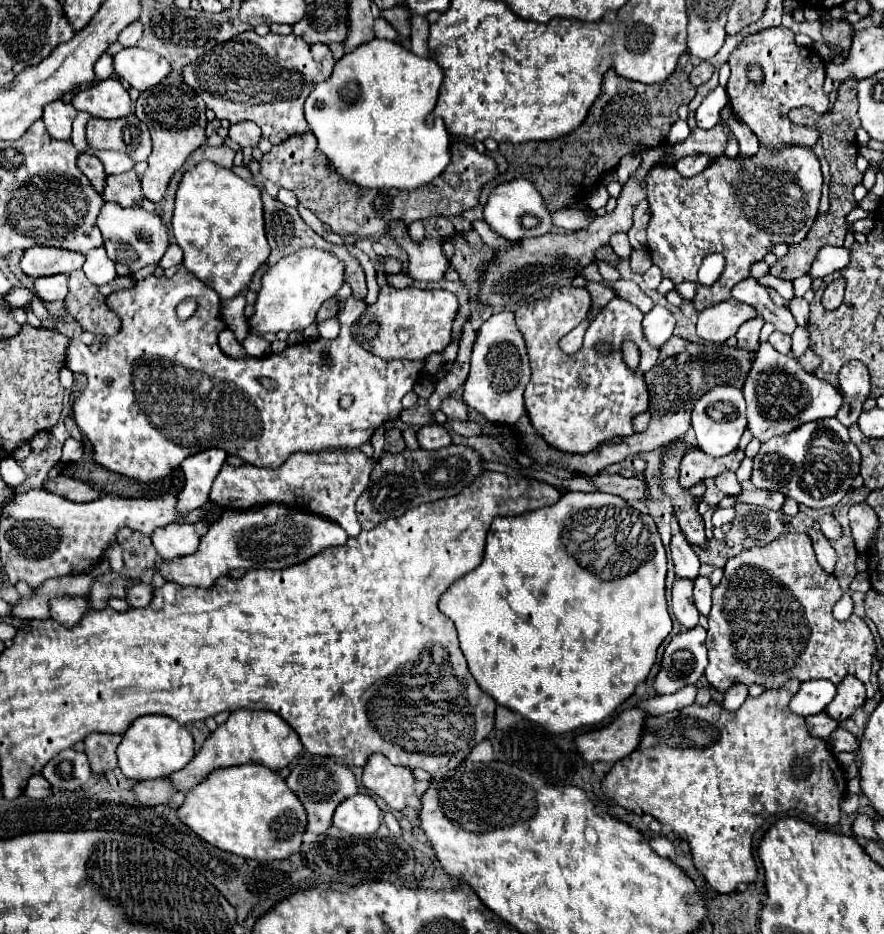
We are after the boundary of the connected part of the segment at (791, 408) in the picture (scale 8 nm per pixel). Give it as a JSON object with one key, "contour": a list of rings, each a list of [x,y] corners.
{"contour":[[[769,341],[759,345],[753,367],[743,387],[743,395],[747,401],[749,431],[761,443],[777,435],[787,435],[803,423],[835,417],[843,403],[839,391],[833,385],[823,383],[821,379],[815,379],[811,373],[803,371],[793,355],[783,355],[775,351]]]}

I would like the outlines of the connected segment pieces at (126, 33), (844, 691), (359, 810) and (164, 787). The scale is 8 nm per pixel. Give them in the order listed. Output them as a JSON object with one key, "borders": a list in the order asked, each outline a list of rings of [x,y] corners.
{"borders":[[[[135,21],[135,23],[127,25],[127,27],[121,31],[121,35],[119,35],[117,41],[119,41],[123,47],[135,47],[137,41],[141,39],[141,35],[143,35],[143,25],[141,25],[139,21]]],[[[847,675],[847,679],[843,679],[843,683],[837,685],[837,695],[825,711],[827,711],[827,715],[831,715],[835,721],[841,723],[841,721],[849,719],[855,709],[863,707],[865,699],[867,699],[865,685],[859,679]]],[[[367,793],[345,799],[333,815],[333,825],[349,835],[373,835],[379,829],[379,821],[381,809]]],[[[151,779],[137,783],[133,791],[137,795],[137,801],[141,801],[143,805],[161,805],[167,803],[177,789],[169,779]]]]}

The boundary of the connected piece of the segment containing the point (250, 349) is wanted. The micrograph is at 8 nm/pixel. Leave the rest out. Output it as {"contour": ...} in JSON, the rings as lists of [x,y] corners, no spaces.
{"contour":[[[247,335],[247,339],[243,341],[243,347],[245,347],[247,355],[251,355],[251,357],[265,357],[265,355],[271,355],[271,343],[265,341],[263,337]]]}

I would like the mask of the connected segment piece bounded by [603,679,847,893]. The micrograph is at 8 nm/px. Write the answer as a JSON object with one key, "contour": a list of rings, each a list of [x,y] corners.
{"contour":[[[791,679],[781,691],[769,689],[759,697],[749,697],[731,713],[711,701],[707,707],[693,703],[681,711],[649,717],[641,745],[617,761],[605,775],[603,793],[629,811],[651,813],[659,823],[671,825],[673,833],[689,843],[695,867],[719,893],[733,893],[741,883],[753,883],[757,879],[757,867],[751,845],[765,817],[777,811],[799,809],[813,817],[819,815],[821,825],[837,827],[839,823],[839,803],[847,783],[845,771],[827,749],[827,743],[811,737],[805,729],[805,719],[789,709],[789,701],[799,691],[799,685],[799,679]]]}

